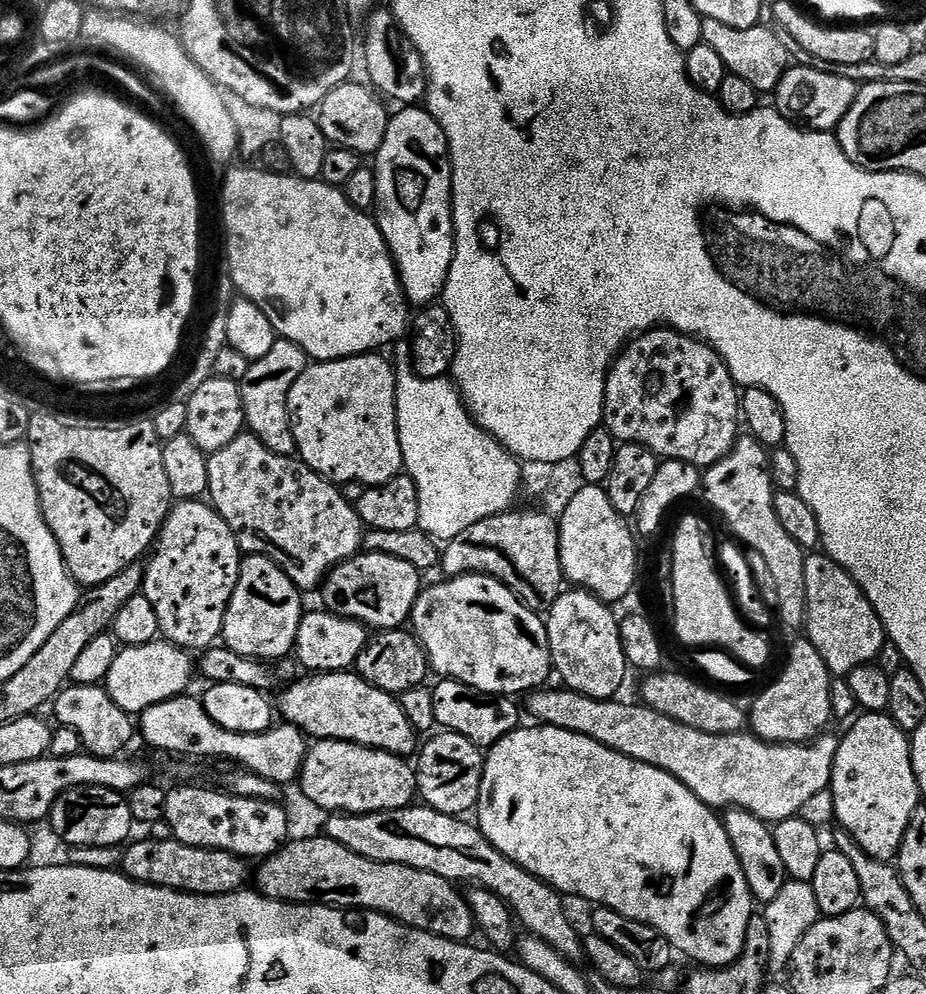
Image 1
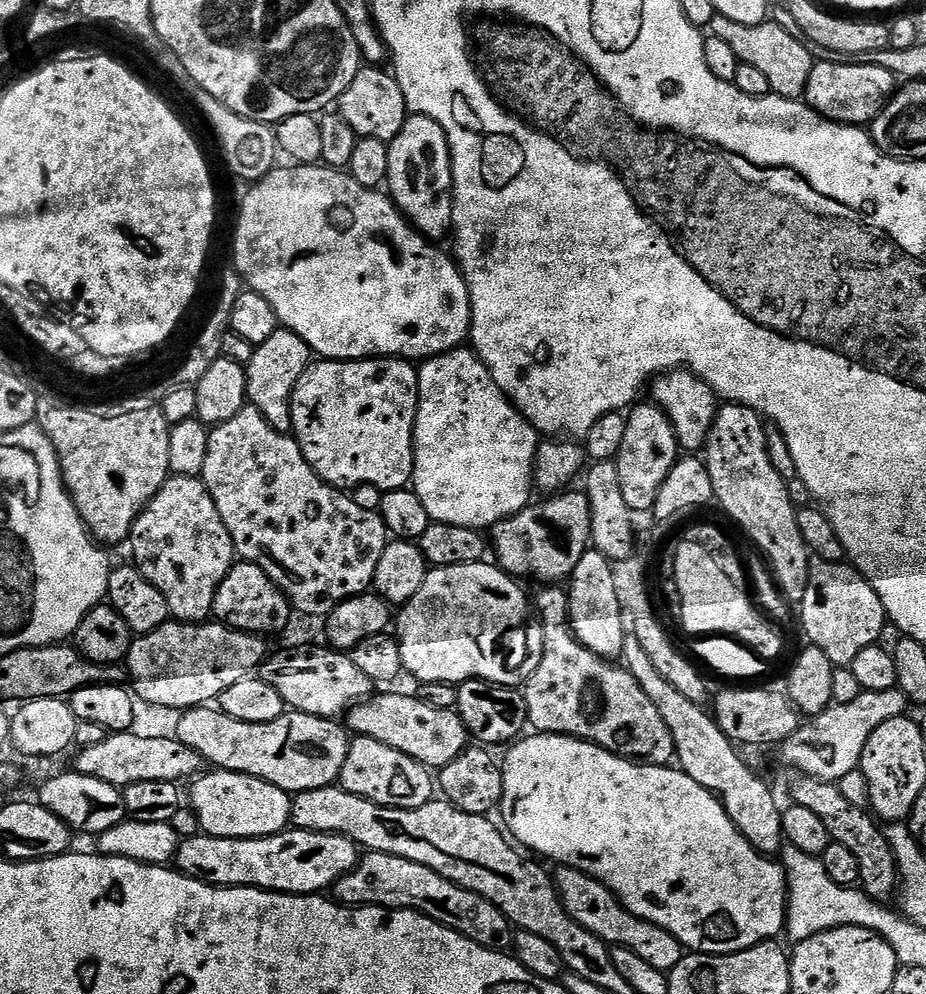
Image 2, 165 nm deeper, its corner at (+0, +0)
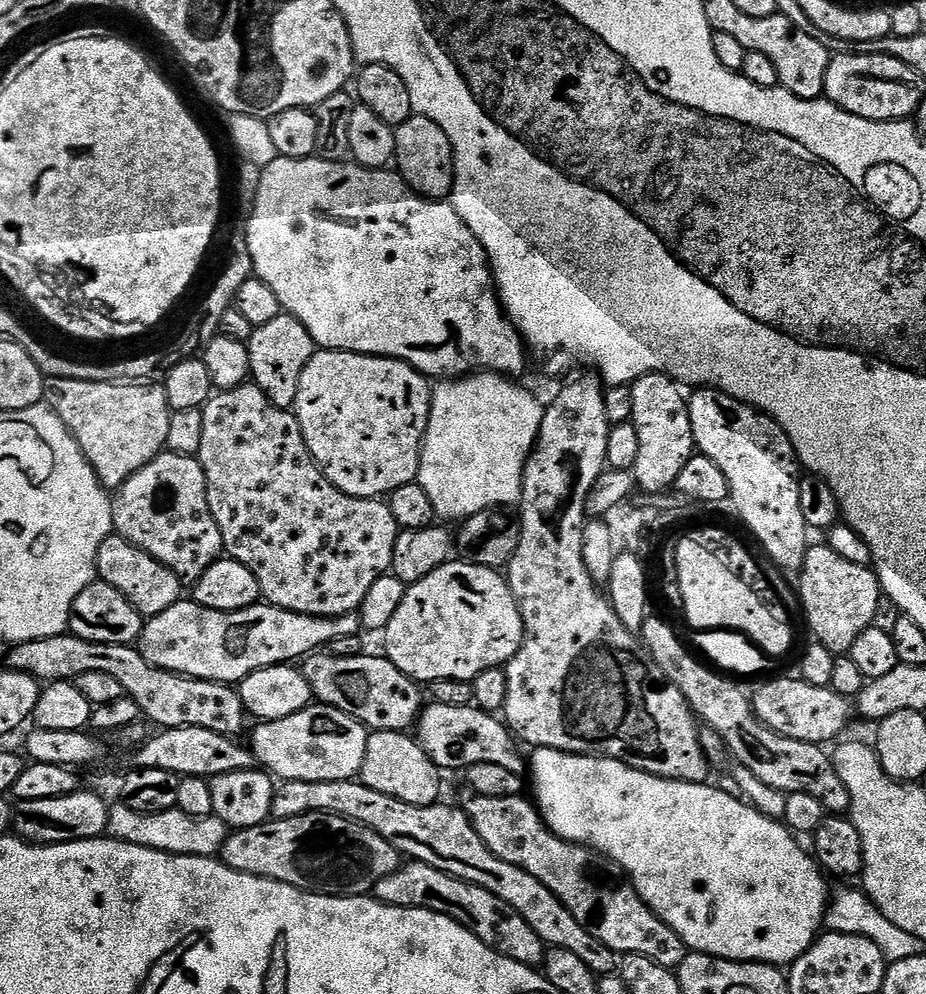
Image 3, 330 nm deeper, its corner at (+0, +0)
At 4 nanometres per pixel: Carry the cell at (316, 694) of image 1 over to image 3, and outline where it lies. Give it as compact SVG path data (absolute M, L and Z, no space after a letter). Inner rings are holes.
M432 702L420 715L419 728L420 745L441 770L447 770L447 768L467 770L475 764L494 762L494 766L506 766L506 770L519 773L525 771L526 756L520 753L521 745L512 729L503 719L497 718L493 713L483 712L481 708L475 706L463 708Z

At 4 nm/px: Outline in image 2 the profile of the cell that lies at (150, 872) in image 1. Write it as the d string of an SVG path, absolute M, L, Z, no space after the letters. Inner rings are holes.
M289 827L266 838L218 838L199 834L181 839L176 851L174 867L184 876L198 882L212 884L215 888L261 888L264 892L283 892L285 896L311 896L331 889L360 862L361 849L350 838L329 832L311 832Z

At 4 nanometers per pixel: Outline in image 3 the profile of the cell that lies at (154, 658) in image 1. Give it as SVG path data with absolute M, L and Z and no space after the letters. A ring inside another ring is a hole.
M181 598L174 606L170 606L170 610L162 610L162 614L151 617L145 623L144 633L140 636L138 647L140 653L146 658L146 662L167 672L236 686L258 670L275 664L292 664L296 662L296 659L299 661L301 658L307 658L327 649L338 638L360 636L363 628L364 623L359 611L347 612L341 616L307 616L285 608L278 608L274 604L261 602L246 610L223 612L203 608L196 603L195 599Z

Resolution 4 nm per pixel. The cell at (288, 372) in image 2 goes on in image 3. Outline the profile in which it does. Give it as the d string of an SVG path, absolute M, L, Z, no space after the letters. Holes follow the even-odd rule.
M282 314L274 322L255 329L247 346L252 371L251 383L257 384L262 394L266 394L270 402L274 402L274 406L291 409L296 402L302 370L306 370L306 362L310 362L310 358L318 350L306 326L302 326L302 322L298 322L293 316Z

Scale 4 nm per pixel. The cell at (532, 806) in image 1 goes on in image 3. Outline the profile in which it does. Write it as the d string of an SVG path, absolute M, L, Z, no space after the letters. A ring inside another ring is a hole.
M537 748L530 756L530 784L536 787L535 803L538 805L544 823L554 834L572 844L584 844L595 852L608 856L624 869L635 884L638 894L646 906L666 926L670 926L684 940L685 949L703 952L705 956L717 956L723 960L751 960L758 964L791 966L802 953L821 935L826 924L826 913L830 903L829 881L815 855L799 844L797 833L784 822L767 817L739 795L731 796L720 788L711 788L711 783L688 784L684 780L667 780L649 772L643 772L624 764L621 760L611 760L605 756L579 756L573 752L563 752L553 748Z

